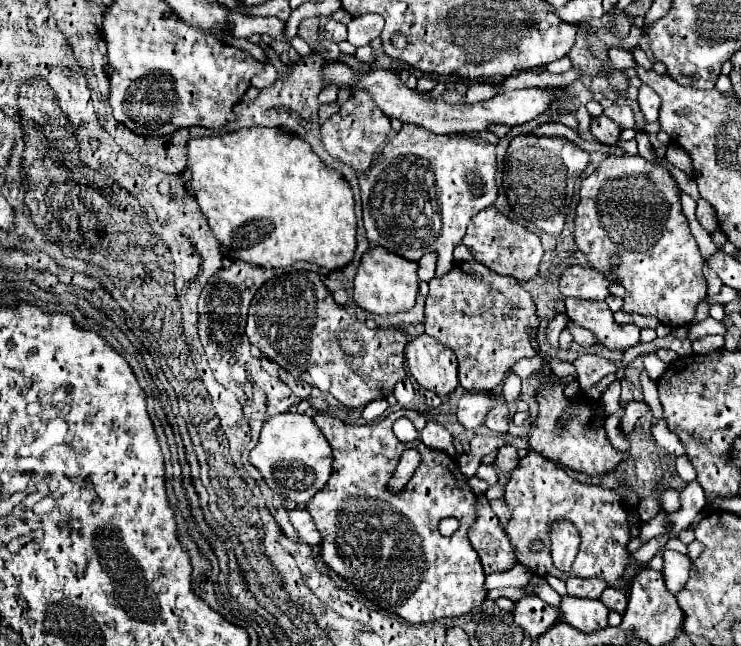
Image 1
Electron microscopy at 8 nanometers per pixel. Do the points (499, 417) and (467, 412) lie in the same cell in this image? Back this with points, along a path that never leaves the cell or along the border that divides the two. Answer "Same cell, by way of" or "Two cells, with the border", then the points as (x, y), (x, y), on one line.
Two cells, with the border (485, 425), (486, 417), (489, 415), (490, 409), (492, 409), (492, 400), (490, 399), (488, 393)

